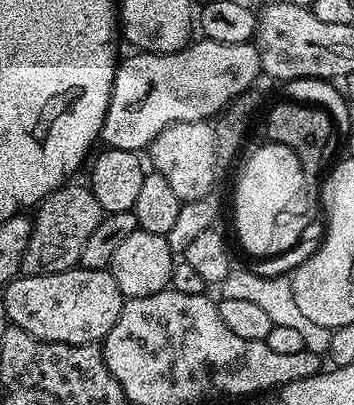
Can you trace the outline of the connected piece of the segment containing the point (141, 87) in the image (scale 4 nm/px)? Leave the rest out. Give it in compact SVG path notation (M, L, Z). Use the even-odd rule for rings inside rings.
M206 38L197 41L173 54L137 52L119 62L100 138L107 148L138 153L175 123L211 120L261 76L260 51L253 42L226 45Z

